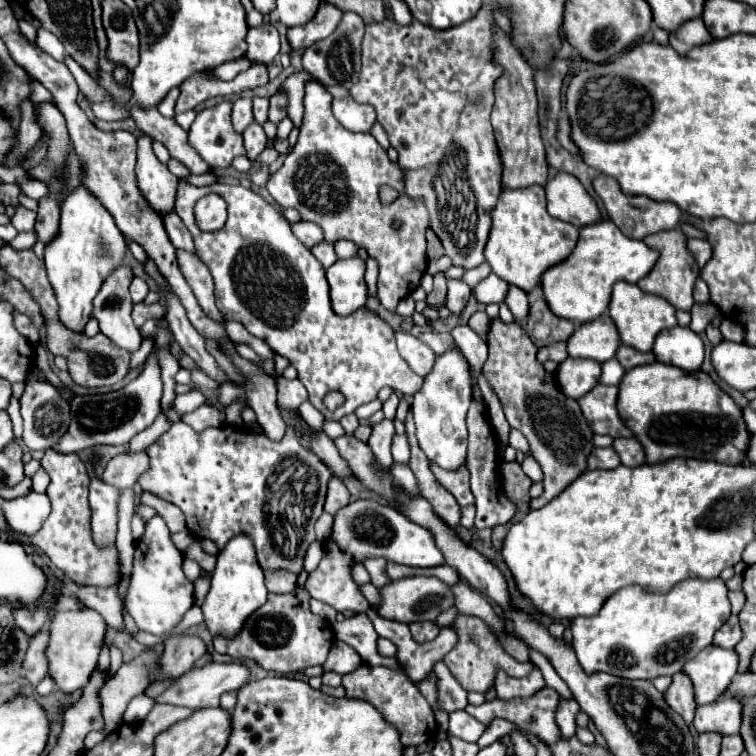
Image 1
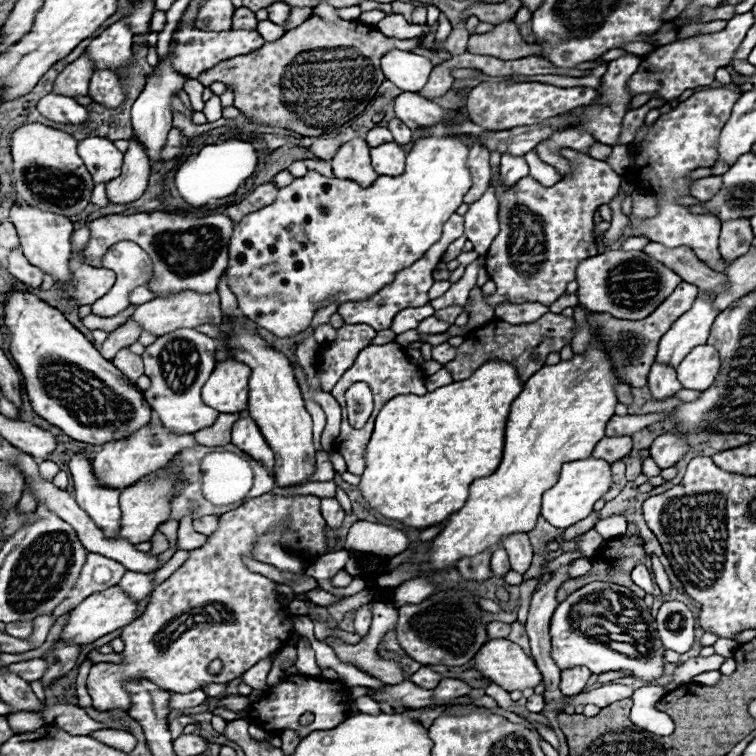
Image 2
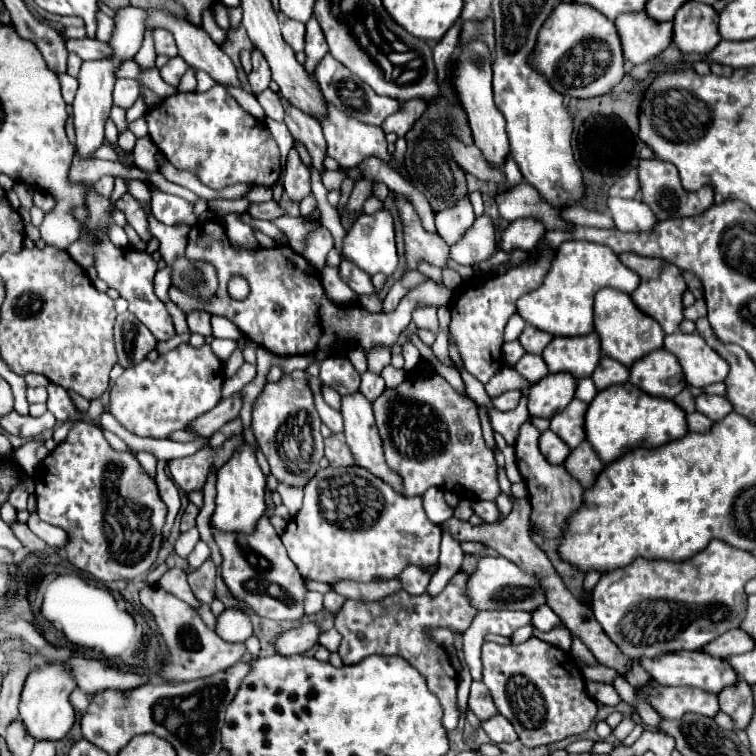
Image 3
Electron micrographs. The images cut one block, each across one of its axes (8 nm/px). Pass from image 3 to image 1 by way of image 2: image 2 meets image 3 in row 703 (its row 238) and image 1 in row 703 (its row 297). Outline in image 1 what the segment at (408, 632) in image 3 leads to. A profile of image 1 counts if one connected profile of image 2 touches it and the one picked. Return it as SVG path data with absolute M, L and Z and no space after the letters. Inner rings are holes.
M362 664L354 672L344 674L342 684L346 688L348 698L362 698L362 700L374 704L382 712L382 716L400 730L404 746L420 746L420 744L428 742L430 738L434 738L434 734L436 734L434 712L432 712L430 704L426 702L426 698L418 692L416 684L410 682L410 678L406 674L398 674L388 668L372 668L368 664Z

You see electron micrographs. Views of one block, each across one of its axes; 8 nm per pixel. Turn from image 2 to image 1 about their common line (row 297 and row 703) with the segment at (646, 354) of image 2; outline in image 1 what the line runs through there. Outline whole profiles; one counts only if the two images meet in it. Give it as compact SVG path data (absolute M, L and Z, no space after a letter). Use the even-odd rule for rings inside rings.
M676 672L672 676L670 688L664 692L666 702L688 722L692 724L694 712L696 712L696 700L694 700L694 688L690 688L690 678L684 672Z

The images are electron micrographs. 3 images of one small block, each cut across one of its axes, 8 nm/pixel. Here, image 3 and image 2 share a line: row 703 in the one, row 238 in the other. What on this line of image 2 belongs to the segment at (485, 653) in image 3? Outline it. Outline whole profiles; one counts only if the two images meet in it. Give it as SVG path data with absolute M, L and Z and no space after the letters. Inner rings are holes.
M564 148L562 156L574 168L568 176L564 176L554 186L542 186L532 176L524 176L514 186L504 186L500 172L494 174L494 190L496 190L496 198L498 198L498 206L500 206L498 208L500 234L494 238L494 242L486 254L486 272L488 272L490 280L496 282L496 294L486 296L486 302L490 306L500 304L500 300L510 300L510 302L534 300L534 302L550 306L554 300L558 300L564 294L566 284L574 280L576 266L582 260L598 254L596 236L592 232L592 226L594 226L592 218L594 218L594 212L598 206L608 204L616 196L622 176L616 174L606 162L594 160L582 152L574 152L572 148Z

